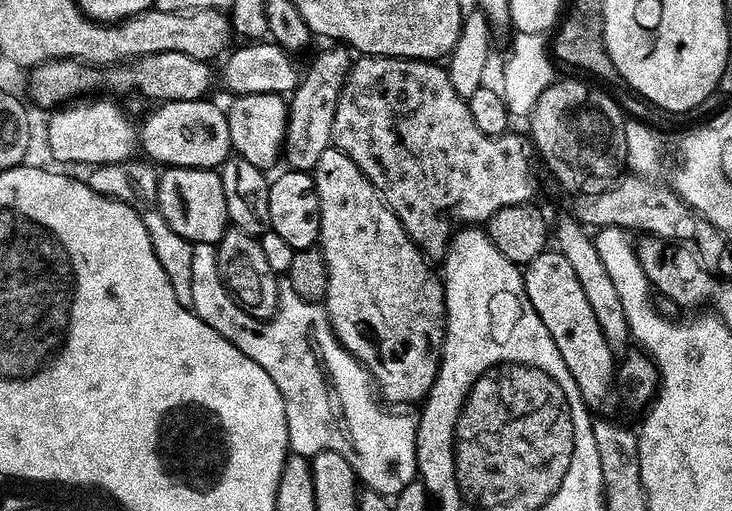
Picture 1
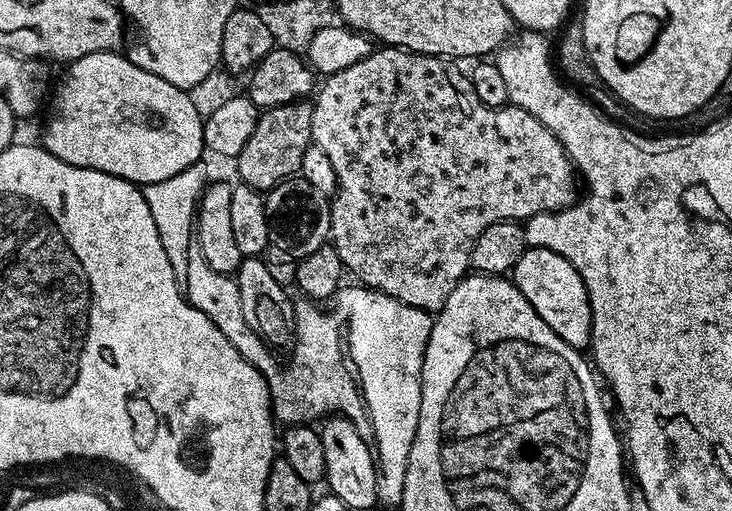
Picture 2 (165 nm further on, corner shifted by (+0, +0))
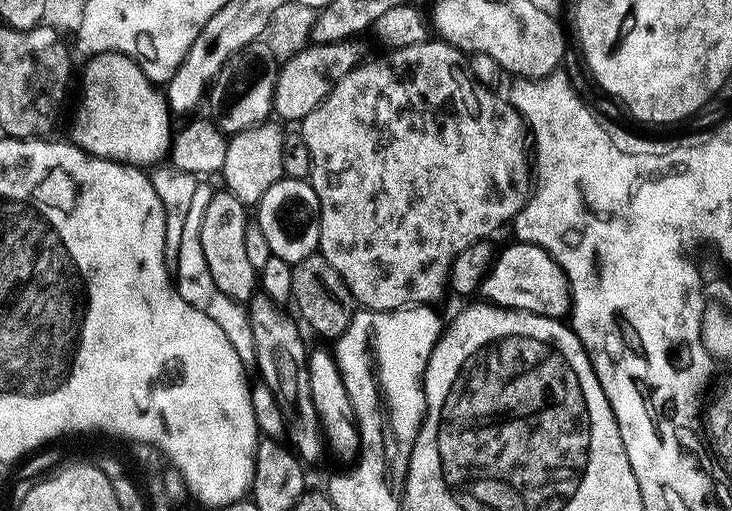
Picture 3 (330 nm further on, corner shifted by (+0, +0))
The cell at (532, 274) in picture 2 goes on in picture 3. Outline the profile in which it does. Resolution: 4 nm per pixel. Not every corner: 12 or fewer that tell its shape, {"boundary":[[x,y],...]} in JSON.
{"boundary":[[512,242],[479,295],[489,305],[564,318],[572,295],[558,262]]}

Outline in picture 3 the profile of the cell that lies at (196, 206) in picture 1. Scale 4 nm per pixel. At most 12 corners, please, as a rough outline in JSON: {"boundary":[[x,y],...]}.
{"boundary":[[213,191],[202,254],[226,298],[251,301],[258,270],[246,255],[249,209]]}

